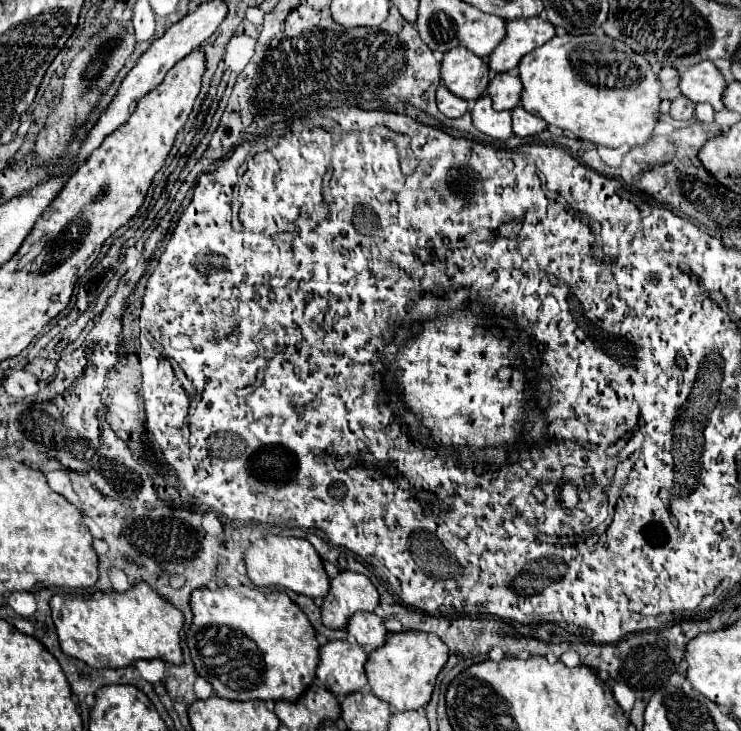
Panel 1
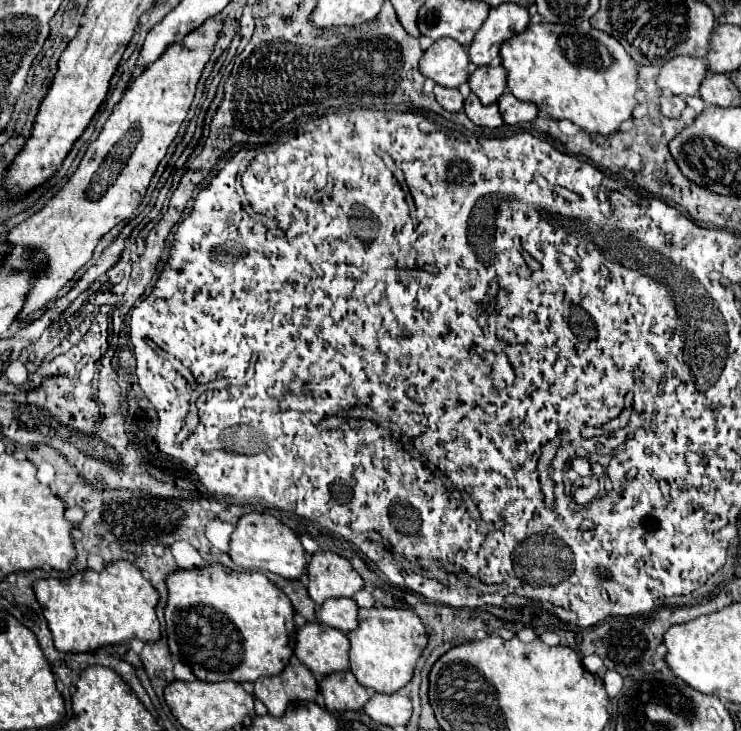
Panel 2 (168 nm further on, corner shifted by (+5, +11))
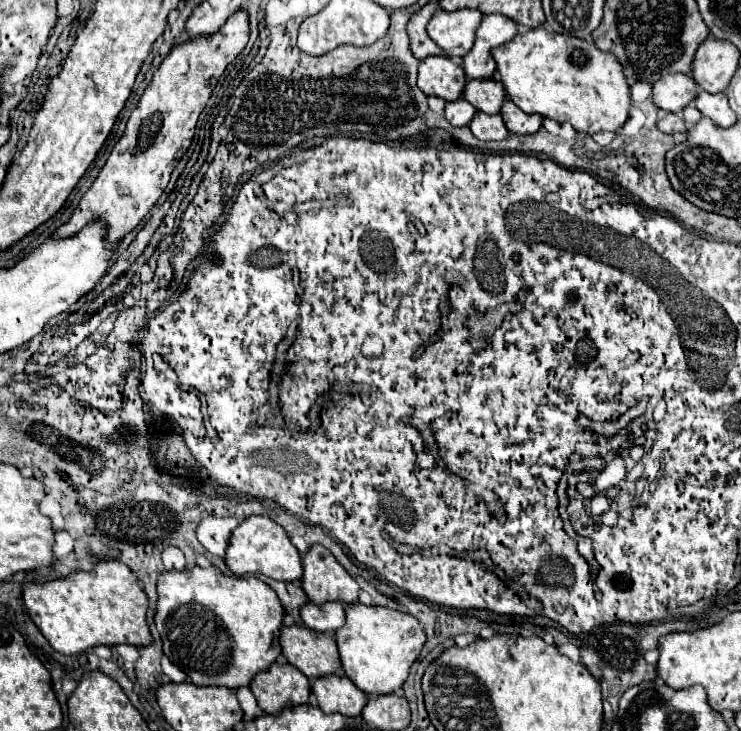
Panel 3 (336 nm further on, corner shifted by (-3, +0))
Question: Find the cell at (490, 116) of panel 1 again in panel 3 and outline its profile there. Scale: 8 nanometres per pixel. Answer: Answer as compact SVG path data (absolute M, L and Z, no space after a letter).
M476 111L474 119L470 121L468 127L472 129L474 137L480 141L500 141L500 139L506 139L510 135L500 113L484 115L482 111Z

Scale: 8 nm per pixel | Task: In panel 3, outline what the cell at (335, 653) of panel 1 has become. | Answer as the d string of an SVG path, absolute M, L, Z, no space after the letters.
M280 627L280 647L286 661L302 671L308 679L336 673L340 667L340 655L334 637L308 627Z

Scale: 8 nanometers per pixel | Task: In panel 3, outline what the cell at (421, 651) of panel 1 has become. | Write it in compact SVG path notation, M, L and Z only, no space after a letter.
M358 601L346 607L346 623L336 629L336 645L344 673L368 697L386 695L402 687L424 641L424 629L412 615L390 607L362 605Z

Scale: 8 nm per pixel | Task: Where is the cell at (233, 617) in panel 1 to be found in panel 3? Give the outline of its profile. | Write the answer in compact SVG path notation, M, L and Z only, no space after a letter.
M190 567L184 571L162 571L156 579L156 591L158 607L154 623L162 639L162 651L194 685L222 685L228 689L250 685L252 677L268 669L268 665L278 657L280 643L276 641L276 635L282 625L284 609L274 589L258 577L224 575L216 567Z

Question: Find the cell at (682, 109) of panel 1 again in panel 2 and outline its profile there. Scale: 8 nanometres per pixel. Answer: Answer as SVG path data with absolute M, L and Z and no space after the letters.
M666 92L666 94L660 96L660 112L664 116L668 116L668 118L680 118L680 114L682 114L684 108L686 108L684 98L674 96L670 92Z

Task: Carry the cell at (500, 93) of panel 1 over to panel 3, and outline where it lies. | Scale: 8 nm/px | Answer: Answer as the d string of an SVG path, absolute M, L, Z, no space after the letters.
M472 79L464 87L464 99L472 103L478 111L494 115L504 103L504 87L494 79Z

